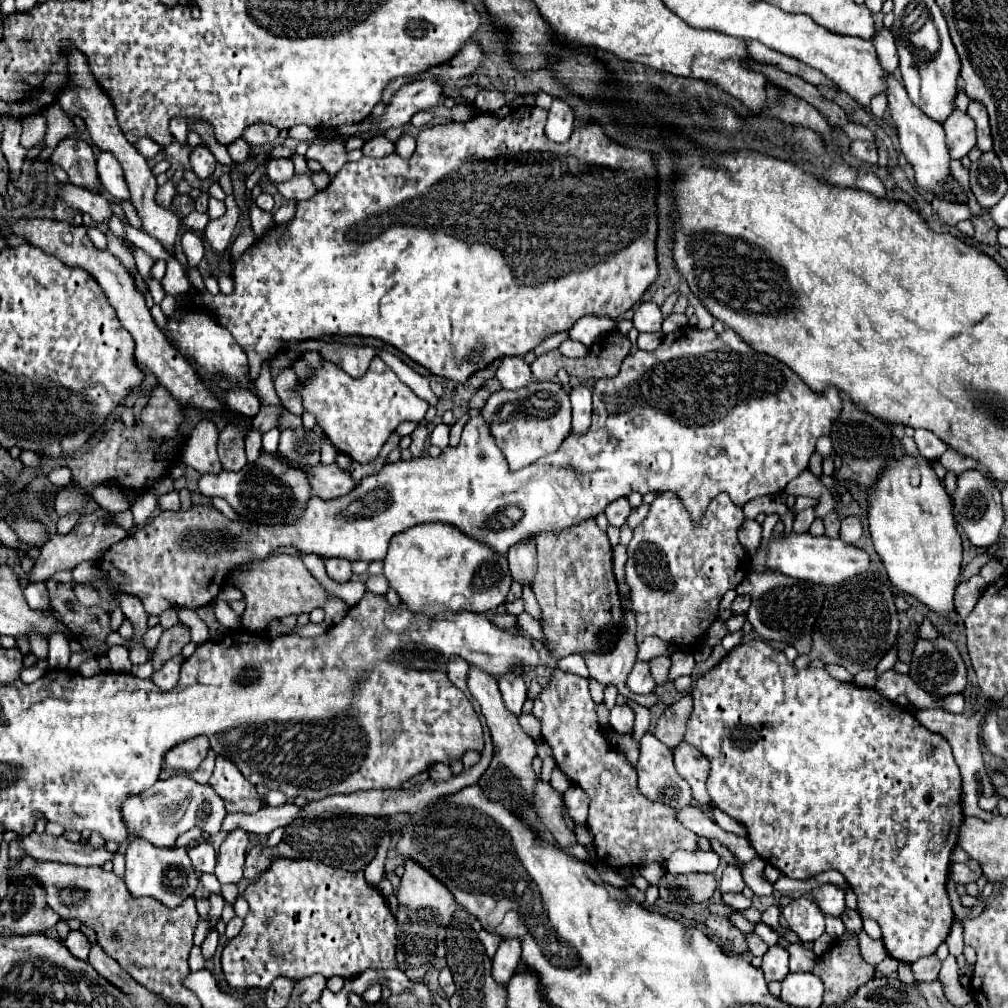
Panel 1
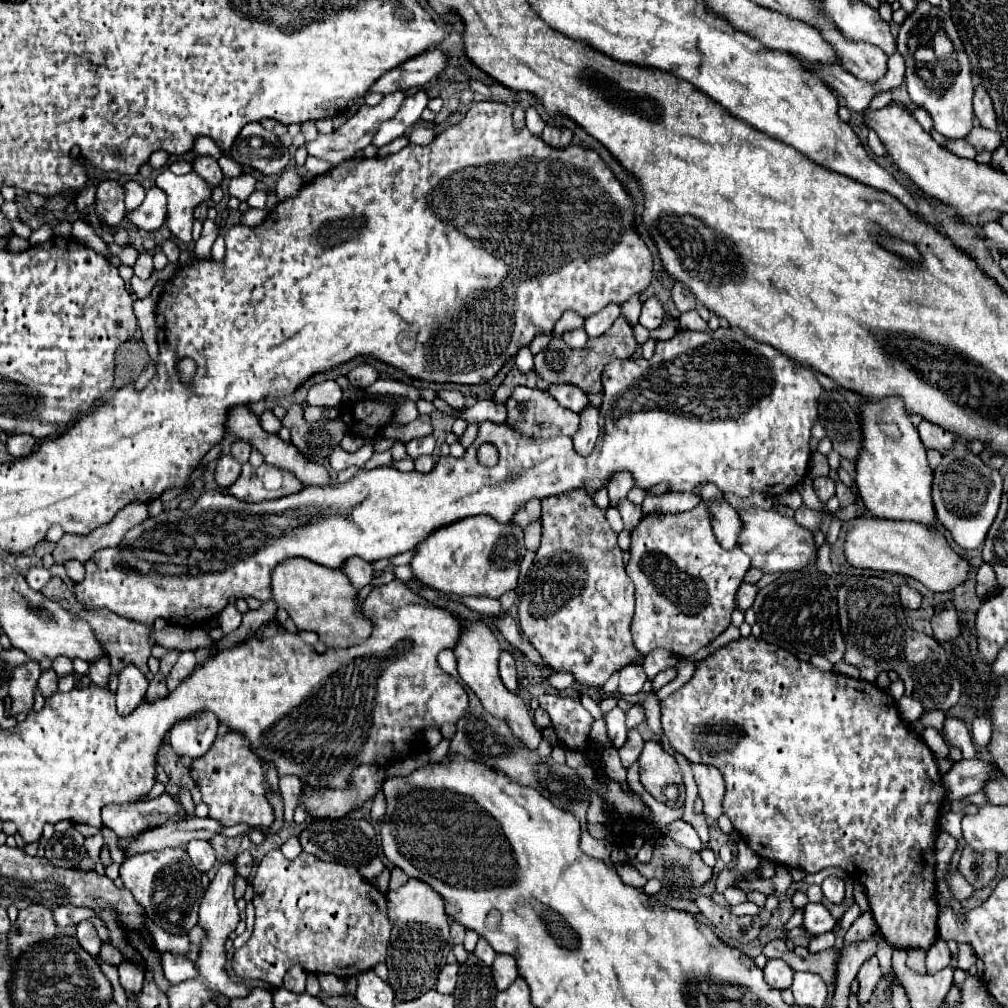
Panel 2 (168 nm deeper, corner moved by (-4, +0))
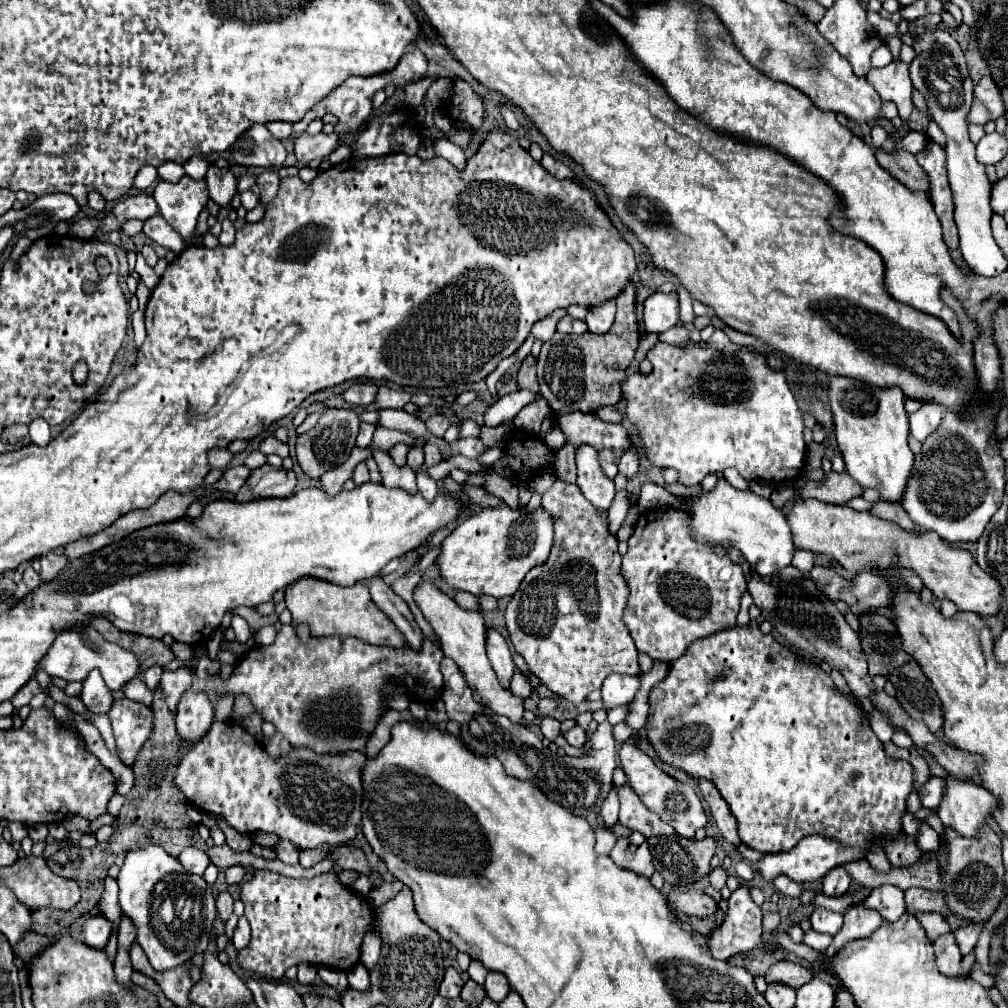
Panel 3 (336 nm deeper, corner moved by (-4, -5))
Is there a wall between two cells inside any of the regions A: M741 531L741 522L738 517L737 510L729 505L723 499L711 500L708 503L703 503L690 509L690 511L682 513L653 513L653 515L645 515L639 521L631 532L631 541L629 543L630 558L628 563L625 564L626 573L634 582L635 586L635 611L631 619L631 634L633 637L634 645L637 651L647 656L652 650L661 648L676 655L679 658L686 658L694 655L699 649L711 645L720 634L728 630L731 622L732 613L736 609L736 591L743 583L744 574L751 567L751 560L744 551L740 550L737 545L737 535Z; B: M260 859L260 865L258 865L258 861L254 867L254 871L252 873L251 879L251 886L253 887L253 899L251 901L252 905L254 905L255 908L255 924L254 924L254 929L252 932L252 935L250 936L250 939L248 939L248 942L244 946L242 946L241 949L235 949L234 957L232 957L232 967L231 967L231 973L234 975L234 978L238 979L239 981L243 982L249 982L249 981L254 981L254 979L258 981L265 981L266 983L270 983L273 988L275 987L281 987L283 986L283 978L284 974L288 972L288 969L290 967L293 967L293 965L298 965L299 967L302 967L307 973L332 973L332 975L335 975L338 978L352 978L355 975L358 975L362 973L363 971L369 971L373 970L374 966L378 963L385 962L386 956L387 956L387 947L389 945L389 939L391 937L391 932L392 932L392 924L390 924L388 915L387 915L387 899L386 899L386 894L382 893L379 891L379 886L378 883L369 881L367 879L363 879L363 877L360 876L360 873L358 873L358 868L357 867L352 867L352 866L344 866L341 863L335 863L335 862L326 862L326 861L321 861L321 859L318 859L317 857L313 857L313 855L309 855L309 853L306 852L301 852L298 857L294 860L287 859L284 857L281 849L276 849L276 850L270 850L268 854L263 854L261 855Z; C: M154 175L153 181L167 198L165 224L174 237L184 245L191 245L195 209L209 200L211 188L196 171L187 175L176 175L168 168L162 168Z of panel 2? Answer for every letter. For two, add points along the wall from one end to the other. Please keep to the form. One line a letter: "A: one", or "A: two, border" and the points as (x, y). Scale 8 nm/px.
A: two, border (707, 503), (706, 508), (715, 540), (725, 550), (730, 550), (736, 545)
B: one
C: one

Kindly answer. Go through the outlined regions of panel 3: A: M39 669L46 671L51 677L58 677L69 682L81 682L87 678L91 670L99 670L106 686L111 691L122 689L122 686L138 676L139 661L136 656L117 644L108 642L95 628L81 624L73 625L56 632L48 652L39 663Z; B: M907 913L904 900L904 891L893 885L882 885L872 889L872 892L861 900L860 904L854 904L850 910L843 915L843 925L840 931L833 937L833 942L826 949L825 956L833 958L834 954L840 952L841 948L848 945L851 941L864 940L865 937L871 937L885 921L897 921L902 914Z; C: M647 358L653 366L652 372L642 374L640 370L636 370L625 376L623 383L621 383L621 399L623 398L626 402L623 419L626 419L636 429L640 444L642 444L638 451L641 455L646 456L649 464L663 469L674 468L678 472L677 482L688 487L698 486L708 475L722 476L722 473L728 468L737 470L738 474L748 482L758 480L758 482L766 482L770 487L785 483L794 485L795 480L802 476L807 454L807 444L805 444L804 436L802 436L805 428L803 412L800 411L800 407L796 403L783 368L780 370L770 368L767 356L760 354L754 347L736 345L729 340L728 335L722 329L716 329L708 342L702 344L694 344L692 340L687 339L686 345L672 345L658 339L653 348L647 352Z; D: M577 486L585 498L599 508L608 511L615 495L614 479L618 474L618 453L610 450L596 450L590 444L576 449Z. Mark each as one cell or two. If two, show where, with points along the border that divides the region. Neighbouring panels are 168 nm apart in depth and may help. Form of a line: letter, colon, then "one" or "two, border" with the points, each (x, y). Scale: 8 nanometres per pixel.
A: one
B: two, border (859, 904), (865, 908), (876, 910), (885, 920)
C: one
D: two, border (599, 450), (598, 462), (601, 465), (602, 472), (612, 480)

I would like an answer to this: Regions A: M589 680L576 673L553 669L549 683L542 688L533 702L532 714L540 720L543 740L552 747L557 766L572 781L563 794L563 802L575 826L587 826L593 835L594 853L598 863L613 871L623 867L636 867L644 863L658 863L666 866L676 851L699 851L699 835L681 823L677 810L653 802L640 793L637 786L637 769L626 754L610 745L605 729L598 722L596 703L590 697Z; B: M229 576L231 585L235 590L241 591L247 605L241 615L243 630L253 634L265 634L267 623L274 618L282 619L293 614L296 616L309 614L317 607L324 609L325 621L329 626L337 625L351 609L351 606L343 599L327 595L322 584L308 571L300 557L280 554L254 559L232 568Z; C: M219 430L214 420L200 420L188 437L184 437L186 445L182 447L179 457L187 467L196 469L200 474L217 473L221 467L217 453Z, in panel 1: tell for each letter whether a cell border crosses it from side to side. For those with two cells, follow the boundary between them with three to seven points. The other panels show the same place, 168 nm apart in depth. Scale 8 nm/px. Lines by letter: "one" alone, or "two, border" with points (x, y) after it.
A: two, border (572, 784), (579, 786), (588, 798), (585, 825)
B: one
C: one

